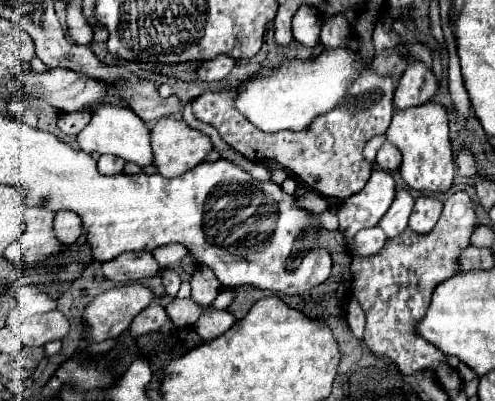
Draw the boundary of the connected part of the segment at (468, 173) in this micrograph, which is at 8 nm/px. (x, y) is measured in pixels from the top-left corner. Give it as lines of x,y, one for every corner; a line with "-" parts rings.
463,147
461,153
457,155
457,167
459,167
459,173
465,175
465,177
473,177
477,175
477,167
475,167
475,159
473,155

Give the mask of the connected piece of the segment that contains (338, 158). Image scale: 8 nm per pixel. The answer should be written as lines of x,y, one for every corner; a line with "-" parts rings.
365,71
349,89
343,105
335,107
331,113
317,117
305,131
279,131
279,133
263,133
255,125
251,125
231,103
233,91
225,89
219,93
207,91
193,99
193,115
199,121
213,125
219,135
235,147
241,155
251,161
275,159
279,165
289,169
299,181
303,181
313,191
323,197
347,199
359,193
369,175
373,163
365,161
363,147
367,139
377,133
385,133
391,115
393,115
393,93
397,81
393,77
377,77
373,71

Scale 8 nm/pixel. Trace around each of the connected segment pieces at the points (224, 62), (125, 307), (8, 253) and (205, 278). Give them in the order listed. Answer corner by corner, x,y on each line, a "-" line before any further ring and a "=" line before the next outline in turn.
215,57
211,61
205,61
199,67
199,79
201,81
221,81
227,77
227,73
235,67
235,59
233,57
=
133,283
109,289
97,295
83,311
83,325
91,329
91,341
105,341
119,337
129,329
133,317
141,313
155,299
145,285
=
47,207
25,209
25,229
21,237
5,249
5,257
13,263
39,263
61,251
61,243
53,235
53,217
=
199,265
195,269
195,275
191,275
191,299
197,301
199,305
211,305
217,297
217,293
223,289
221,283
217,281
215,273
207,269
205,265

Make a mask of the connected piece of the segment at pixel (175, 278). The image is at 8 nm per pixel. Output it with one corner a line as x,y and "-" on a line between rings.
163,269
163,271
161,271
161,279
163,279
163,285
165,285
167,293
169,293
169,295
177,295
179,285
181,285
179,273
173,271
173,269

